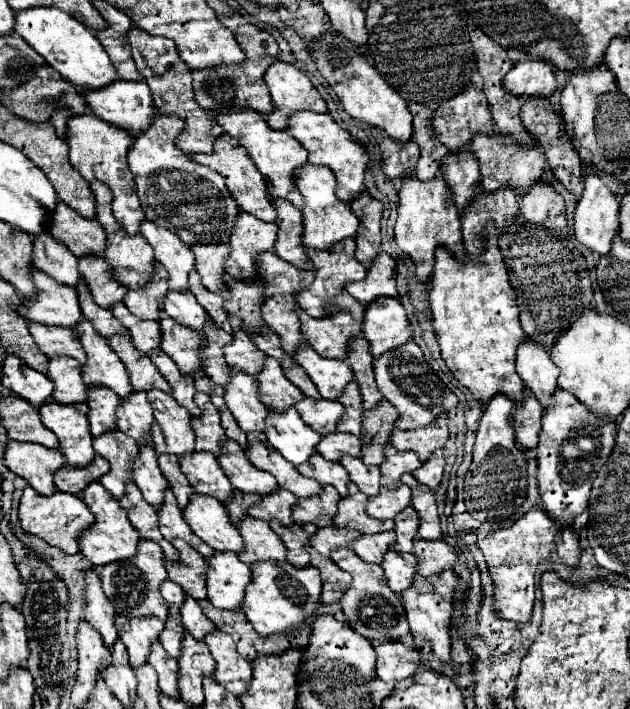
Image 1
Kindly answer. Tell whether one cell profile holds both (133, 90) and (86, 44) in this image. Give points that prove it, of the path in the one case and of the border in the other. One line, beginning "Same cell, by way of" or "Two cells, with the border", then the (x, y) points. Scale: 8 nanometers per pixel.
Two cells, with the border (83, 90), (100, 90), (101, 87), (110, 86), (112, 82), (114, 82), (116, 78), (118, 78)

